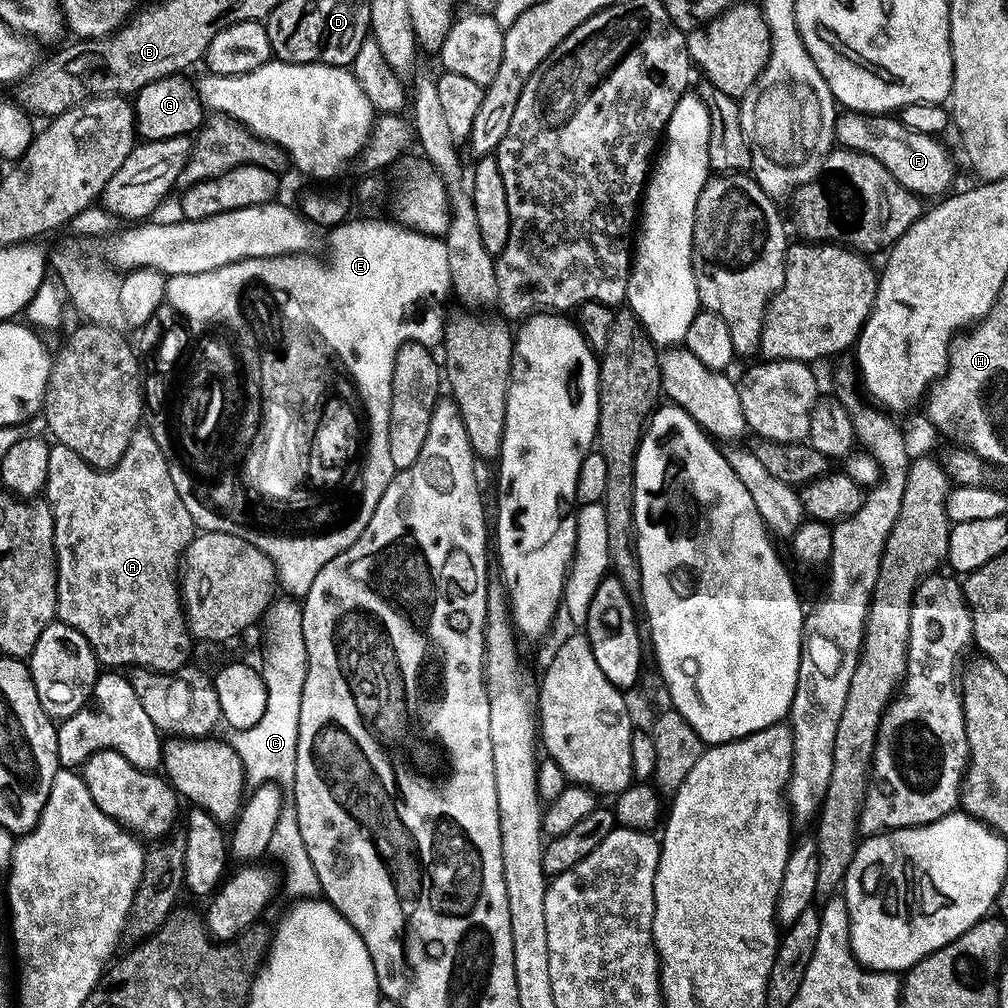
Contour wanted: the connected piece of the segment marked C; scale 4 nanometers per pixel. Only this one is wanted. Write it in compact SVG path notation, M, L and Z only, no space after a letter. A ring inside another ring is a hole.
M280 599L266 613L268 649L264 652L264 668L262 667L268 697L266 714L253 729L237 731L230 740L238 758L242 758L247 783L252 786L291 785L296 778L302 696L308 674L304 610L299 599Z

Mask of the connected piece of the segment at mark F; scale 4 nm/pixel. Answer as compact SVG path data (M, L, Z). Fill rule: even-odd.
M843 113L837 117L836 140L845 150L874 158L874 162L882 162L882 166L886 166L886 170L894 174L894 179L905 190L925 201L939 201L953 191L956 166L951 154L940 145L941 141L937 137L918 134L907 128L899 118L891 115L863 116L860 113Z

